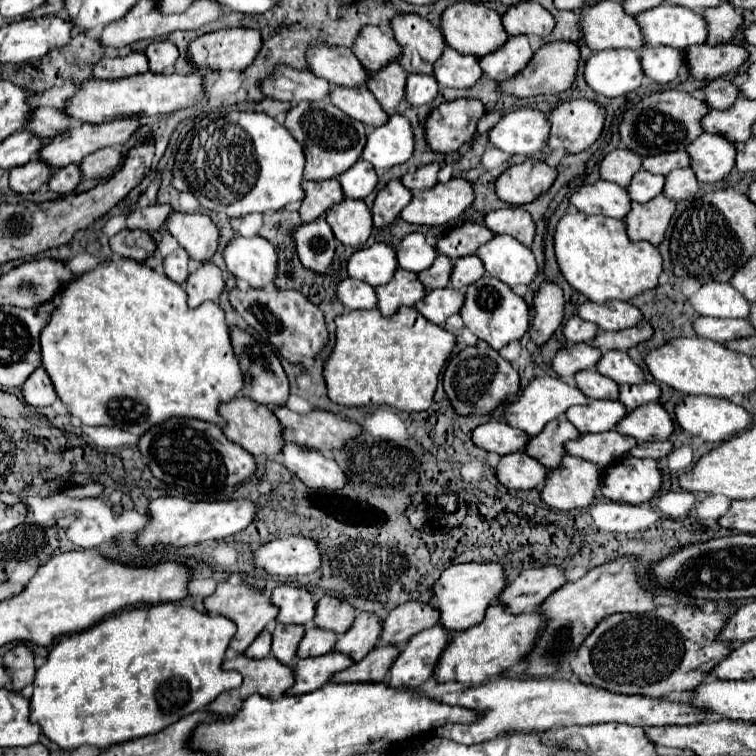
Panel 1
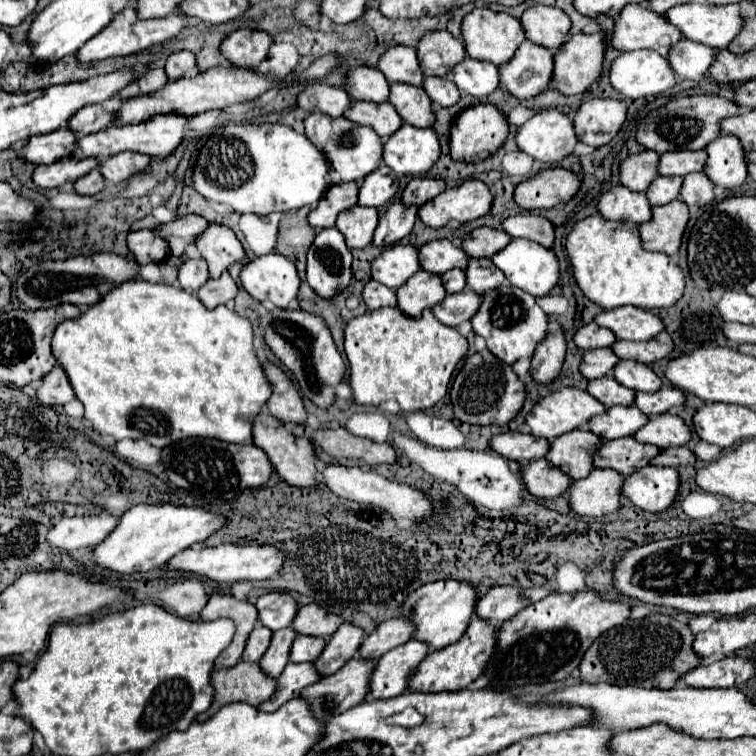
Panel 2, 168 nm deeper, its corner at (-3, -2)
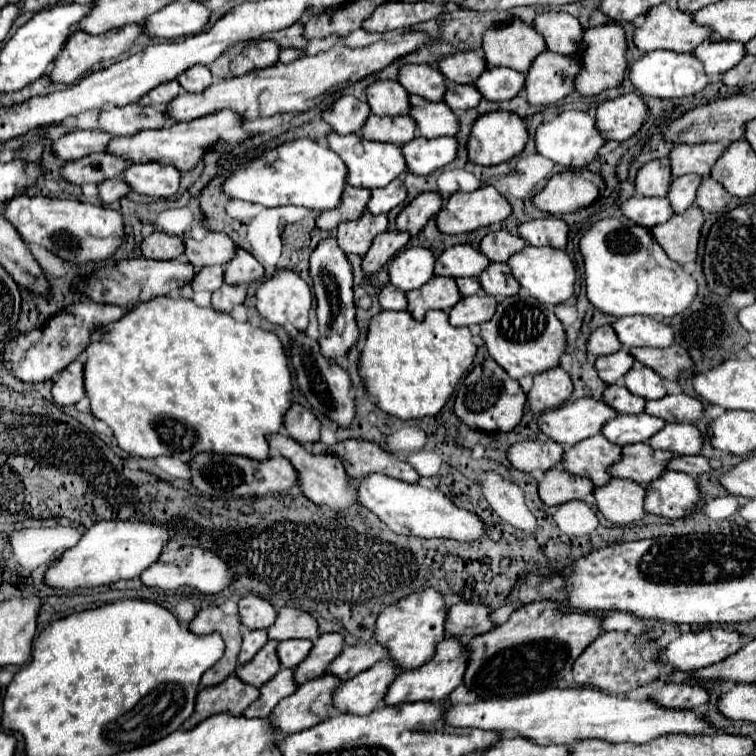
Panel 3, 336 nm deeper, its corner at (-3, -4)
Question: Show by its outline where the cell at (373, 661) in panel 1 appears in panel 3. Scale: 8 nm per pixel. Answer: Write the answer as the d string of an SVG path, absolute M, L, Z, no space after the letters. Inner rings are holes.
M332 675L302 683L290 697L282 699L274 707L274 713L268 715L272 729L282 735L290 735L328 719L334 713L330 695L338 685L340 681Z

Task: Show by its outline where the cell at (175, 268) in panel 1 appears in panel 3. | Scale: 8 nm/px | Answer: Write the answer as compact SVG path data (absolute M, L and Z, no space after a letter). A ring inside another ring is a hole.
M202 267L198 275L192 279L194 291L216 291L224 285L224 269L222 267Z

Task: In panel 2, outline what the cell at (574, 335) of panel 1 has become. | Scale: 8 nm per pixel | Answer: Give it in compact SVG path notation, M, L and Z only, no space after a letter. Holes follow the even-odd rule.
M588 323L580 327L574 335L574 343L584 351L598 349L598 347L610 347L614 341L616 341L614 333L610 333L610 329L600 327L596 323Z

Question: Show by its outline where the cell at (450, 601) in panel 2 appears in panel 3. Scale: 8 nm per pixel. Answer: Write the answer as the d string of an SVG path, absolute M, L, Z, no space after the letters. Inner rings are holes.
M426 589L422 593L412 593L406 599L400 599L392 607L386 607L376 621L374 639L388 649L388 657L398 663L400 671L412 671L434 655L436 643L444 637L444 619L444 597L434 589Z

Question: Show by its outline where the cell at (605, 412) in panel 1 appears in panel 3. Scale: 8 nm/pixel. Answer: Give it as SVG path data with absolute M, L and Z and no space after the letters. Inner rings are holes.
M640 413L640 415L618 415L608 421L602 429L602 435L616 445L632 445L632 443L648 443L648 439L666 425L664 419Z

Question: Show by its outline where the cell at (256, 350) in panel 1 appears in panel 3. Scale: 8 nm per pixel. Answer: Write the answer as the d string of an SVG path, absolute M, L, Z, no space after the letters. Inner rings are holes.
M294 403L284 419L284 435L302 445L312 445L320 441L320 421L310 409Z

